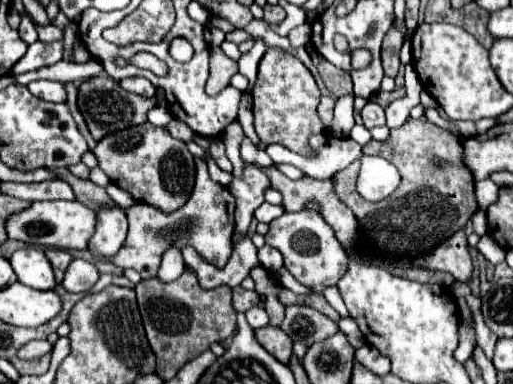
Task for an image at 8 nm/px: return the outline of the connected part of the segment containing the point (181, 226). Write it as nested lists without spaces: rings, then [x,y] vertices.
[[[196,157],[196,183],[194,183],[192,195],[186,201],[186,205],[182,205],[174,213],[166,215],[166,213],[160,213],[156,207],[138,203],[138,205],[132,205],[130,209],[126,209],[126,215],[128,215],[128,221],[136,221],[136,225],[130,223],[128,239],[126,239],[124,247],[120,249],[120,253],[112,259],[112,263],[120,269],[134,267],[142,275],[142,279],[156,277],[160,259],[168,247],[184,249],[186,245],[192,245],[204,261],[218,265],[218,269],[222,269],[226,265],[226,261],[232,253],[234,197],[230,195],[230,191],[226,191],[226,187],[222,187],[210,179],[204,159]]]

